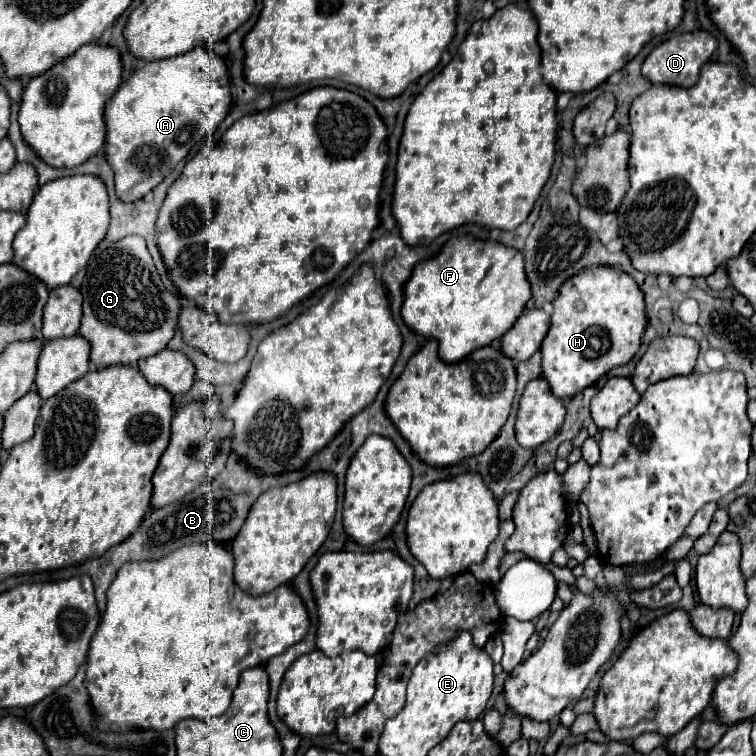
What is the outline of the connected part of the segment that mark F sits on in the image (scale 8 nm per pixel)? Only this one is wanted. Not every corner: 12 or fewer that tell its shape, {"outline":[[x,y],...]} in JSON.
{"outline":[[470,236],[418,262],[402,320],[454,364],[532,296],[522,252]]}

